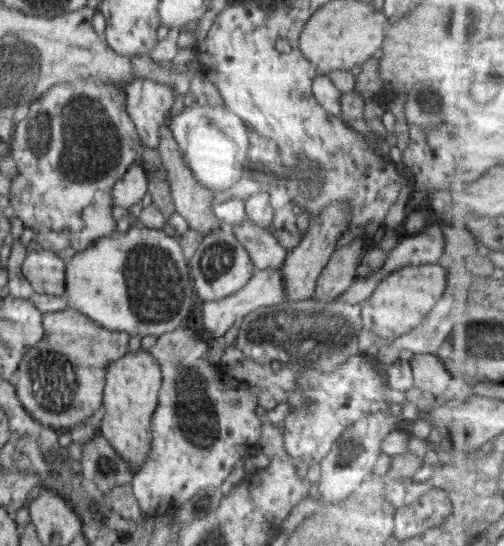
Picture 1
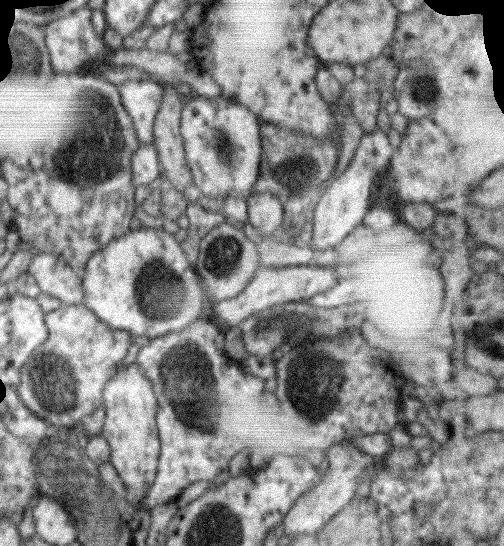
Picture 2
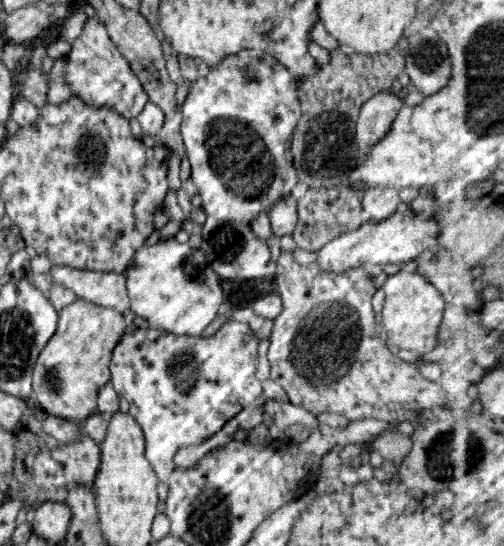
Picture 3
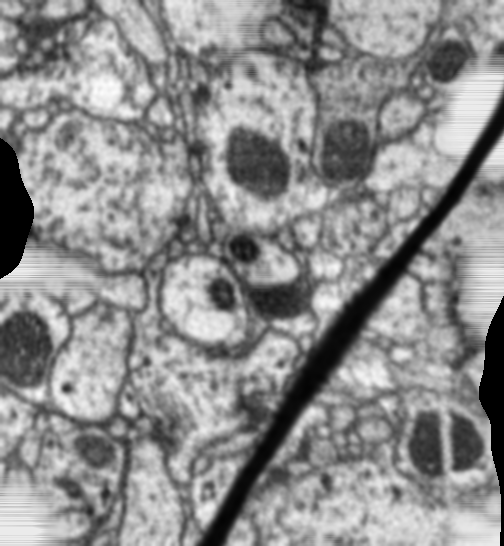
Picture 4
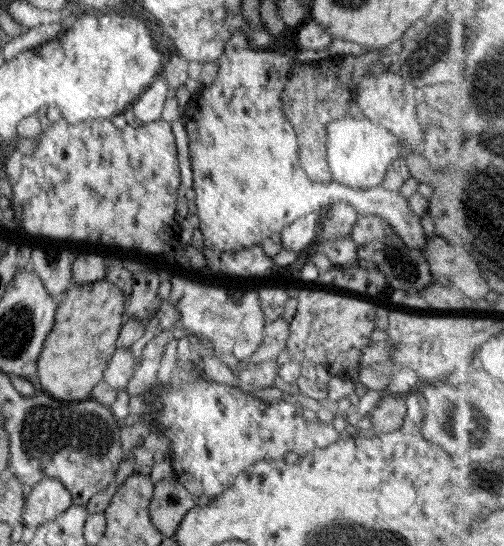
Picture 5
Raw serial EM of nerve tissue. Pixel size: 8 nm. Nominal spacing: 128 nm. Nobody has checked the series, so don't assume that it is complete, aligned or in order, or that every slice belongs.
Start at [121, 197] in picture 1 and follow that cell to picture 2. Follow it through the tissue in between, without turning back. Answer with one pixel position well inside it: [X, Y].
[146, 166]

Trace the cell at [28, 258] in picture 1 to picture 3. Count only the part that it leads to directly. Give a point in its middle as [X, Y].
[107, 289]

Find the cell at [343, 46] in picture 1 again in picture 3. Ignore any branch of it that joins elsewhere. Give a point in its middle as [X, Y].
[367, 6]

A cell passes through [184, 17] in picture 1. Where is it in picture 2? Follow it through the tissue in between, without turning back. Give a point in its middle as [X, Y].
[171, 8]

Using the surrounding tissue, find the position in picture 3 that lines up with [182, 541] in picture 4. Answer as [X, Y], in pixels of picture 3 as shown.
[155, 526]

